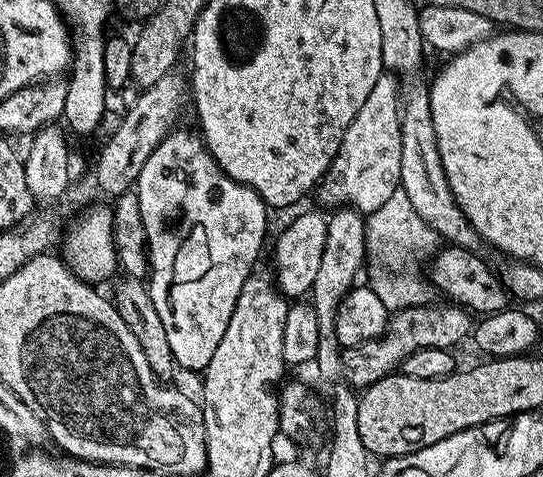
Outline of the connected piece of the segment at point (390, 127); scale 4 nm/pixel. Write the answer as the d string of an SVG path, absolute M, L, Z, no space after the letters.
M381 76L377 79L373 91L369 91L361 111L357 111L357 119L349 123L349 131L345 131L345 139L341 139L341 147L327 171L327 176L317 186L320 203L331 205L330 207L351 206L364 215L377 211L377 207L382 207L392 197L393 191L400 189L401 125L400 84L394 76Z

